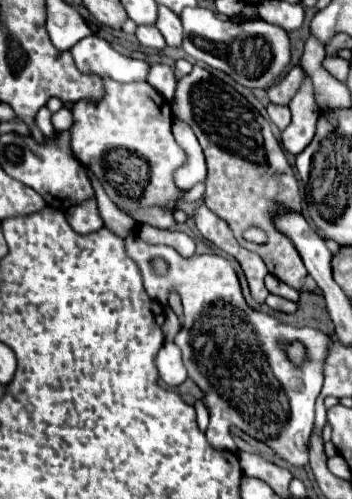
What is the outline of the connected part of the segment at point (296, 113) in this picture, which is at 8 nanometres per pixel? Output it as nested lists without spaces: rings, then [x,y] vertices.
[[[306,79],[296,93],[296,97],[290,101],[290,111],[292,111],[292,123],[282,131],[282,145],[286,151],[292,155],[302,153],[308,143],[314,137],[316,131],[316,119],[318,119],[318,105],[312,95],[312,83]]]

